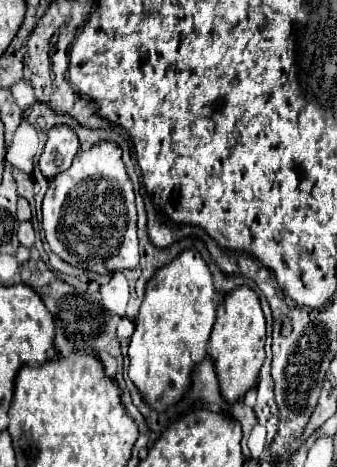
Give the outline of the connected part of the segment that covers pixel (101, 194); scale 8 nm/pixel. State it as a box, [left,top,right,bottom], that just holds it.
[43,141,139,275]

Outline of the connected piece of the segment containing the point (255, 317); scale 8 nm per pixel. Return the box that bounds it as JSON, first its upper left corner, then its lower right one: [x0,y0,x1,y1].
[209,287,265,401]

